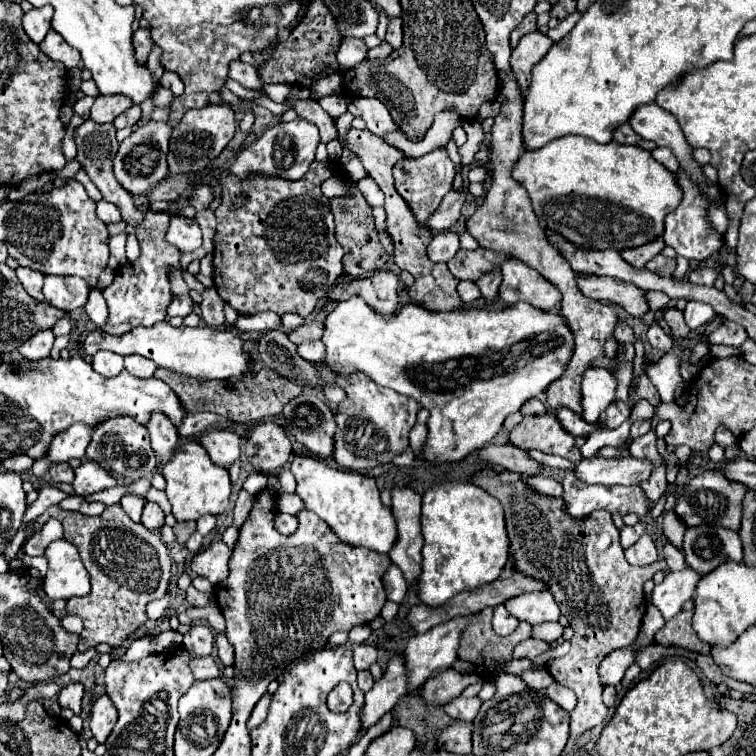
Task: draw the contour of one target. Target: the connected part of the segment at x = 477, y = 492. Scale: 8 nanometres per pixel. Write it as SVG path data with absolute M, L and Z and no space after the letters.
M443 482L429 488L423 496L423 510L421 510L421 530L423 530L423 568L417 580L419 600L427 606L443 606L459 592L477 590L483 584L489 584L499 578L507 558L509 558L509 536L505 528L503 506L497 498L483 492L483 488L475 484L461 484L461 482Z

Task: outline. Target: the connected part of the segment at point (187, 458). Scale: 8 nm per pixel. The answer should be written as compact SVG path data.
M195 440L185 442L175 456L163 466L163 476L167 480L167 498L173 506L173 516L179 522L197 520L203 514L221 514L229 506L231 496L231 480L229 472L225 468L219 468L217 464L211 464L211 458L207 456L207 450Z

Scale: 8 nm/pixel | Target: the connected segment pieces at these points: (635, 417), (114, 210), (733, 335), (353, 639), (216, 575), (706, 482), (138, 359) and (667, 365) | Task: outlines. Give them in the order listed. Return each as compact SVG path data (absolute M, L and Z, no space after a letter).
M640 400L632 409L629 419L632 423L639 420L650 420L654 415L654 408L647 400Z
M101 200L97 204L97 216L105 222L105 224L111 224L111 222L119 222L121 220L121 212L115 204L109 204L105 200Z
M725 322L715 332L709 334L711 344L727 344L727 346L735 346L735 348L739 348L747 338L749 338L747 330L735 322Z
M363 624L363 626L355 626L355 628L351 628L351 632L349 632L349 642L351 644L363 644L363 642L367 642L367 638L371 636L371 626L369 624Z
M215 540L209 548L195 554L191 560L191 570L199 576L209 578L213 586L217 586L229 574L229 560L233 550L225 546L221 540Z
M705 470L703 474L689 478L683 490L679 490L679 502L675 506L675 512L687 526L713 524L713 526L723 526L739 532L741 518L743 518L743 498L747 492L749 488L745 484L729 480L723 472Z
M132 354L125 358L125 370L139 378L151 378L157 367L153 360L138 354Z
M665 354L649 364L645 374L649 376L651 384L657 388L663 402L671 402L675 390L687 384L679 372L679 356L675 354Z

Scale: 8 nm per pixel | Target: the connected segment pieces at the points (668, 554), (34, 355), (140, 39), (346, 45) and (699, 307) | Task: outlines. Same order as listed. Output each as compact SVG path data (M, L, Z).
M665 544L663 548L663 554L665 554L665 562L669 566L669 570L685 570L687 568L687 562L685 562L685 556L681 550L677 550L673 544Z
M39 332L39 336L33 336L31 340L27 340L27 344L23 344L23 348L19 348L19 352L27 358L27 360L43 360L49 358L51 346L53 346L53 332Z
M139 28L133 34L133 44L135 44L135 52L137 52L137 58L139 58L139 64L141 62L147 62L147 56L149 56L149 52L153 48L151 30L149 28Z
M343 40L337 50L337 62L343 70L351 70L363 62L367 50L369 48L363 44L363 40Z
M687 302L685 310L683 310L683 316L685 316L685 324L695 330L695 328L701 328L705 324L709 324L713 318L715 318L715 310L703 302Z

